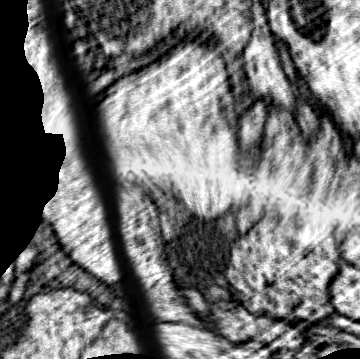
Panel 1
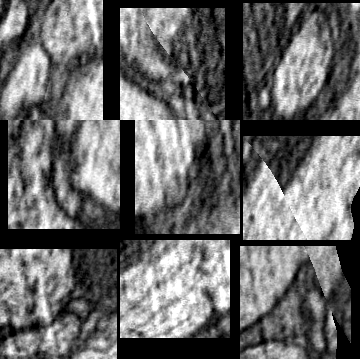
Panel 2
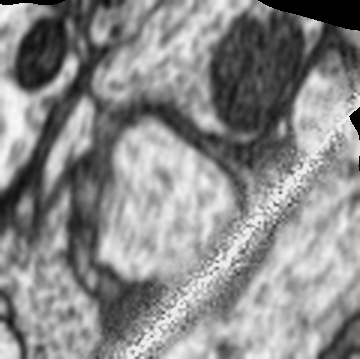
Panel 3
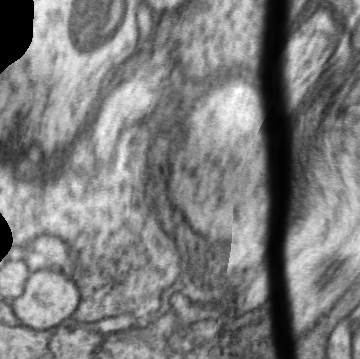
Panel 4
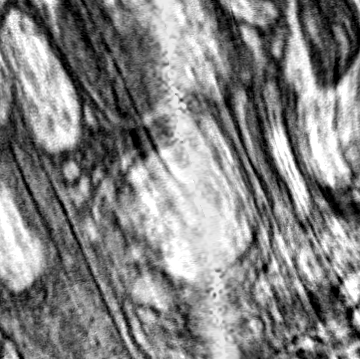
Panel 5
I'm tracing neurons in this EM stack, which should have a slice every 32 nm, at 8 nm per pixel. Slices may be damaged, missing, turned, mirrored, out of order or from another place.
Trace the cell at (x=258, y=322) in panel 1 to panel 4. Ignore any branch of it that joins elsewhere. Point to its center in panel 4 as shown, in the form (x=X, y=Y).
(x=131, y=355)

